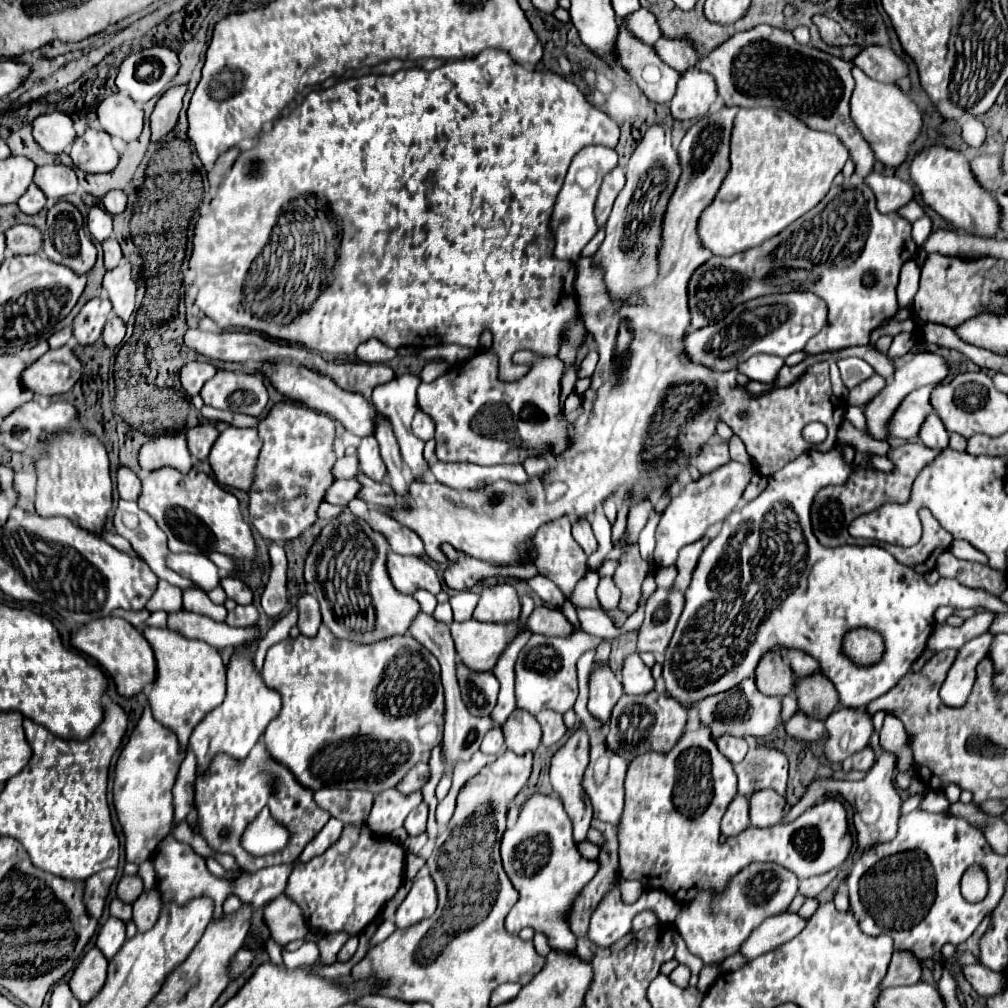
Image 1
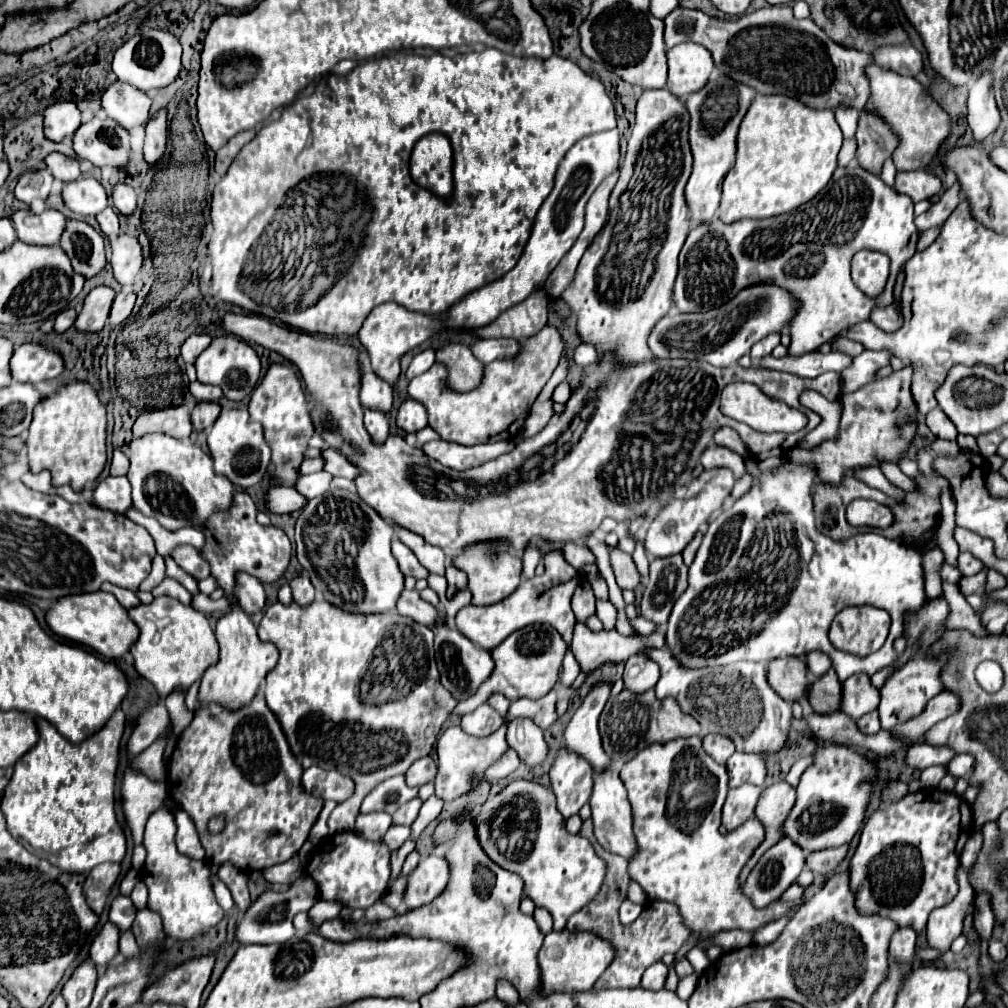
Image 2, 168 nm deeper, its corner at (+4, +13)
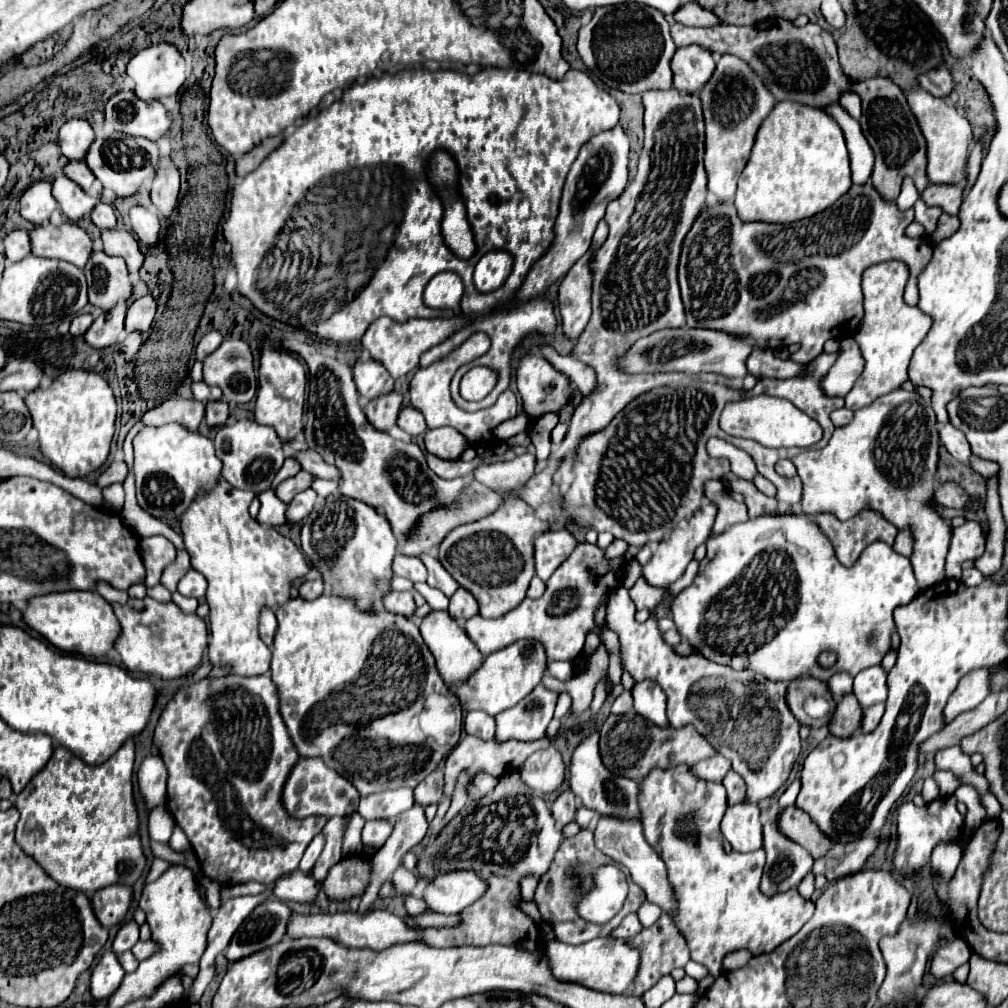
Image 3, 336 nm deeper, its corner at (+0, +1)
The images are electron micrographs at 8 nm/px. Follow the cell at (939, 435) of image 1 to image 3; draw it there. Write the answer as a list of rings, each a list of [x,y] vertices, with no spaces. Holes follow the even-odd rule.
[[[945,424],[941,430],[939,430],[939,438],[941,438],[941,444],[947,448],[947,452],[963,462],[963,464],[969,464],[969,456],[971,456],[971,448],[969,448],[969,442],[965,438],[965,434],[961,434],[961,430],[955,430],[955,426],[951,424]]]

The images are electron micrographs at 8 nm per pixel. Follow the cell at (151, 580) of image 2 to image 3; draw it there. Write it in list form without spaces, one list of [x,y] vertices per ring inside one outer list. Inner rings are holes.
[[[151,536],[151,538],[139,538],[139,550],[143,556],[143,562],[147,566],[147,578],[145,578],[145,588],[153,588],[159,584],[161,572],[167,564],[175,560],[175,546],[163,538],[163,536]]]

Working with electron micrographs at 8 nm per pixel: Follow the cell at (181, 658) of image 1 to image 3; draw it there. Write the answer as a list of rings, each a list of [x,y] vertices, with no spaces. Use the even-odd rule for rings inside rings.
[[[153,598],[133,600],[125,606],[113,604],[113,610],[121,624],[121,636],[115,642],[115,650],[121,654],[123,664],[131,672],[153,674],[163,680],[175,680],[187,676],[197,668],[207,650],[207,626],[197,614],[185,614],[179,606],[161,604]]]

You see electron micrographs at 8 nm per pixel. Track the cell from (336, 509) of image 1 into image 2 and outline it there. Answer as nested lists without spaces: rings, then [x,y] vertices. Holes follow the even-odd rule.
[[[271,486],[265,494],[265,504],[267,510],[273,514],[285,514],[285,512],[295,512],[299,510],[307,500],[297,494],[295,488],[291,486]]]

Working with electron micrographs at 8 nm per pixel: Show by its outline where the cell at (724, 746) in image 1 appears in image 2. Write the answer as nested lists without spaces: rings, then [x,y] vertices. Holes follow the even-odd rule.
[[[707,734],[703,738],[703,748],[719,764],[725,764],[727,758],[735,752],[731,738],[725,738],[723,734]]]

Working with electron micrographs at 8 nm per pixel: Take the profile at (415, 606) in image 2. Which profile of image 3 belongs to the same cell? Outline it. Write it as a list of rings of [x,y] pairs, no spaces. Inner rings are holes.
[[[393,590],[389,596],[385,596],[383,602],[385,602],[383,608],[393,612],[393,614],[401,614],[405,618],[413,618],[415,616],[417,606],[413,602],[413,594],[411,592],[395,592]]]

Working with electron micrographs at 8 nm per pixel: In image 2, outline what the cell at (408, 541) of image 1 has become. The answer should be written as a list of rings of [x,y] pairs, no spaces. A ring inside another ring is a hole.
[[[401,530],[399,532],[399,540],[415,552],[415,556],[423,562],[423,566],[429,572],[439,574],[439,576],[445,574],[445,562],[447,562],[447,558],[445,558],[445,554],[443,554],[441,548],[427,544],[425,540],[421,540],[421,536],[417,536],[417,534],[409,532],[409,530]]]

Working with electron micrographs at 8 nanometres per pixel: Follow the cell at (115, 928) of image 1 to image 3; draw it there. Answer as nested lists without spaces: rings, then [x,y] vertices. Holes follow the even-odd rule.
[[[107,950],[101,956],[101,960],[95,966],[93,976],[91,976],[91,994],[93,994],[93,998],[111,996],[117,990],[117,986],[121,984],[123,976],[125,976],[125,970],[121,968],[115,952]]]

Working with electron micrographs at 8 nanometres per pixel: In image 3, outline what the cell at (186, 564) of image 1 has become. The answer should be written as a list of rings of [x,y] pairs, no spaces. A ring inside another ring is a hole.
[[[193,568],[181,578],[181,582],[177,586],[177,592],[181,592],[183,596],[193,596],[193,598],[203,598],[205,590],[207,590],[205,578]]]

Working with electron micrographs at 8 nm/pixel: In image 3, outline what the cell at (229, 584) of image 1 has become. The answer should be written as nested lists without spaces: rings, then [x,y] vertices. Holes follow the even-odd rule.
[[[261,608],[261,614],[259,614],[259,638],[271,646],[273,644],[273,636],[275,636],[275,630],[277,630],[277,618],[273,614],[271,608]]]

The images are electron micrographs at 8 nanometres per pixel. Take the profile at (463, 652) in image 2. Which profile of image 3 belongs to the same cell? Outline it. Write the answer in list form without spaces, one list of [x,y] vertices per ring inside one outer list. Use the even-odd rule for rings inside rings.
[[[435,610],[429,616],[425,616],[421,622],[421,636],[429,646],[429,650],[433,652],[437,660],[437,670],[451,692],[453,686],[457,686],[457,682],[465,682],[465,678],[469,678],[469,674],[473,674],[473,670],[477,670],[477,666],[481,666],[481,662],[485,660],[485,656],[477,650],[473,642],[469,642],[465,630],[455,624],[455,620],[449,616],[447,610]]]

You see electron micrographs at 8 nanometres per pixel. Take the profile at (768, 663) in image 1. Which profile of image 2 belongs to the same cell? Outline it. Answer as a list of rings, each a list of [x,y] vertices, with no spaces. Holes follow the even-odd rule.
[[[777,658],[769,664],[769,684],[787,702],[799,702],[807,696],[807,662],[805,658]]]

